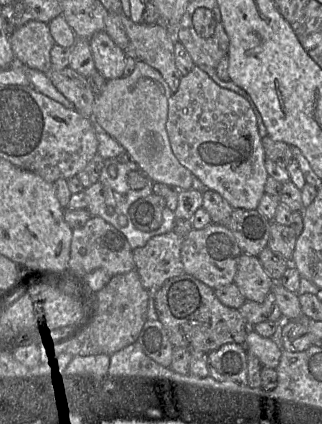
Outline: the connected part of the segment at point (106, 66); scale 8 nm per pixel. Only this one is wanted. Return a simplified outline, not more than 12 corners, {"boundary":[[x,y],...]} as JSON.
{"boundary":[[106,31],[89,39],[97,71],[124,77],[126,53]]}

